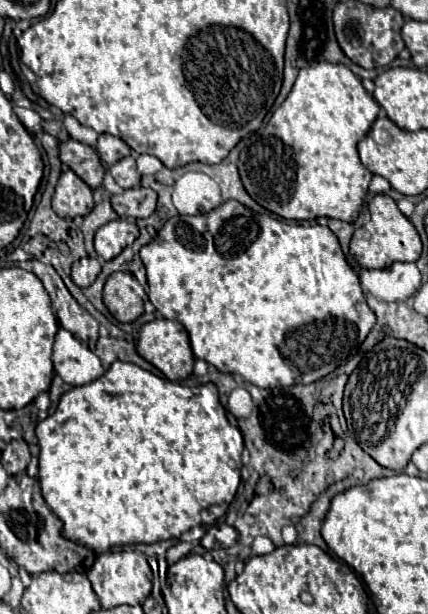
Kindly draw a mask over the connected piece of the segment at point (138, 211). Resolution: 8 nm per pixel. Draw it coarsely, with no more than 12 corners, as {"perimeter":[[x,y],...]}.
{"perimeter":[[141,185],[111,197],[119,217],[149,217],[157,193]]}

